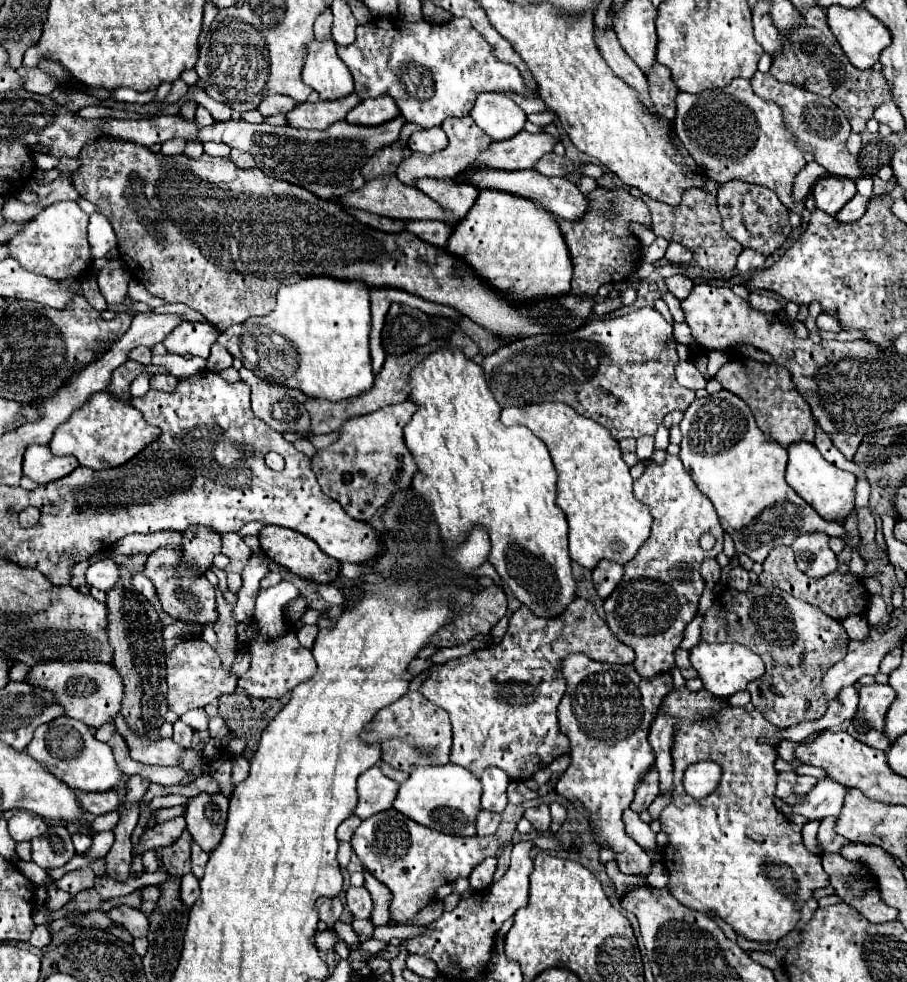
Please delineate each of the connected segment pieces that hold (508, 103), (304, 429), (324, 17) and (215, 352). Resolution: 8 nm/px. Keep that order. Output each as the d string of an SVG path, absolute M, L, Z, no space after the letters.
M481 93L469 117L493 139L501 141L519 133L527 121L519 105L499 93Z
M245 367L239 371L239 375L251 387L251 407L259 419L263 419L269 427L273 427L279 433L309 433L309 413L303 407L303 403L299 403L291 395L289 387L269 383Z
M325 9L315 21L315 37L323 41L331 39L331 11L329 9Z
M215 343L211 347L211 355L207 359L207 369L213 373L219 373L219 371L231 367L231 363L233 363L233 357L227 353L227 349L221 347L219 343Z

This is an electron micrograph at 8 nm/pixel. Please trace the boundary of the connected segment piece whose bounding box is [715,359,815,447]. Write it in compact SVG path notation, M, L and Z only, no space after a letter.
M735 359L725 363L715 379L723 385L723 389L735 393L737 397L745 399L755 421L757 427L763 433L769 433L779 445L787 447L795 441L809 441L813 443L815 439L815 419L811 413L809 403L801 397L801 393L795 389L793 379L789 369L775 365L775 363L759 363L753 359Z

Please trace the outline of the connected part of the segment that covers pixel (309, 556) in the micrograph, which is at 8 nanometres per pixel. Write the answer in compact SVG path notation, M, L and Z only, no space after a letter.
M263 527L263 531L259 533L259 543L261 543L261 551L275 561L277 565L289 569L293 575L301 577L301 579L309 579L313 583L333 583L339 577L341 571L341 563L329 555L325 555L315 541L311 541L309 537L295 533L293 529L281 529L281 527Z

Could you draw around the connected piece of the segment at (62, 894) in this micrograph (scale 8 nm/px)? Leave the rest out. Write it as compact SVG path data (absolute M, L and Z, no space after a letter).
M51 879L49 883L47 883L47 891L49 891L49 901L47 901L47 909L49 911L57 911L57 909L61 909L65 903L69 903L71 901L71 895L67 893L67 891L61 891L57 885L55 885L55 881Z

